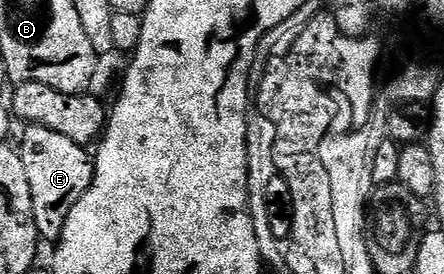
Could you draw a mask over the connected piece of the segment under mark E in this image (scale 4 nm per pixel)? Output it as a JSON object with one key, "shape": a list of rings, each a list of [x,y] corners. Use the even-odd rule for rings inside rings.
{"shape":[[[26,124],[24,129],[19,152],[23,171],[27,171],[27,184],[31,187],[31,207],[37,236],[42,242],[56,243],[61,240],[61,232],[67,223],[67,215],[71,215],[71,207],[75,207],[75,203],[79,203],[79,199],[83,199],[83,195],[91,187],[95,161],[86,146],[67,139],[67,135],[59,135],[59,131],[51,131],[51,127]]]}

